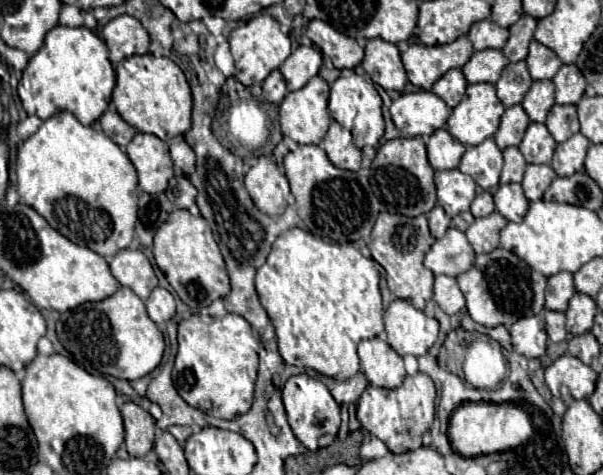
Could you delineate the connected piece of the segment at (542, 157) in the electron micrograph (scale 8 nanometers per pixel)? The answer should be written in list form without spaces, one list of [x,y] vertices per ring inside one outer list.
[[[529,123],[519,151],[523,153],[527,163],[551,163],[555,145],[557,143],[547,131],[545,123]]]

